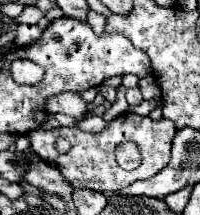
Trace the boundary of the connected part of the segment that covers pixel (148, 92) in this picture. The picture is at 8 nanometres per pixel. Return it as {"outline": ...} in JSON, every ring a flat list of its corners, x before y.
{"outline":[[148,76,148,78,140,80,140,82,138,82,138,88,140,88,140,92,142,92,144,100,148,100,148,102,152,102,152,100,160,98,160,88,158,88,158,84,154,82,154,78,152,78,152,76]]}

